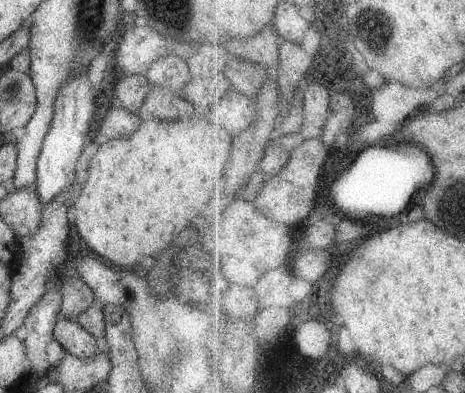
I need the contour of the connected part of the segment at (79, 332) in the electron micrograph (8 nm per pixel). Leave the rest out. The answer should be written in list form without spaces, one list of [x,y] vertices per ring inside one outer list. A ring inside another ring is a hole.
[[[61,314],[57,317],[53,339],[65,352],[76,358],[89,358],[100,352],[98,342],[75,320],[69,320]]]

